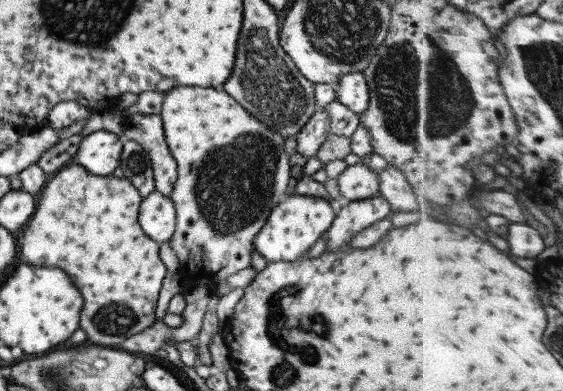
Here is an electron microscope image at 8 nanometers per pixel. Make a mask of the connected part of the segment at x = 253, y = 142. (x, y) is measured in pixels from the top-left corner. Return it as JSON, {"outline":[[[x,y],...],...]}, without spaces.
{"outline":[[[174,88],[168,90],[162,102],[162,128],[164,128],[164,140],[167,144],[170,156],[176,160],[176,180],[173,184],[169,198],[173,202],[175,208],[175,227],[172,236],[169,238],[168,244],[172,248],[172,253],[176,255],[179,264],[180,292],[192,290],[197,287],[213,287],[218,280],[225,279],[230,274],[248,268],[251,263],[250,252],[253,248],[254,235],[262,228],[267,219],[268,213],[284,198],[284,192],[288,188],[288,180],[290,180],[290,164],[288,163],[288,155],[284,152],[284,140],[279,134],[266,128],[260,122],[256,122],[246,110],[242,110],[226,92],[218,92],[214,88]]]}

